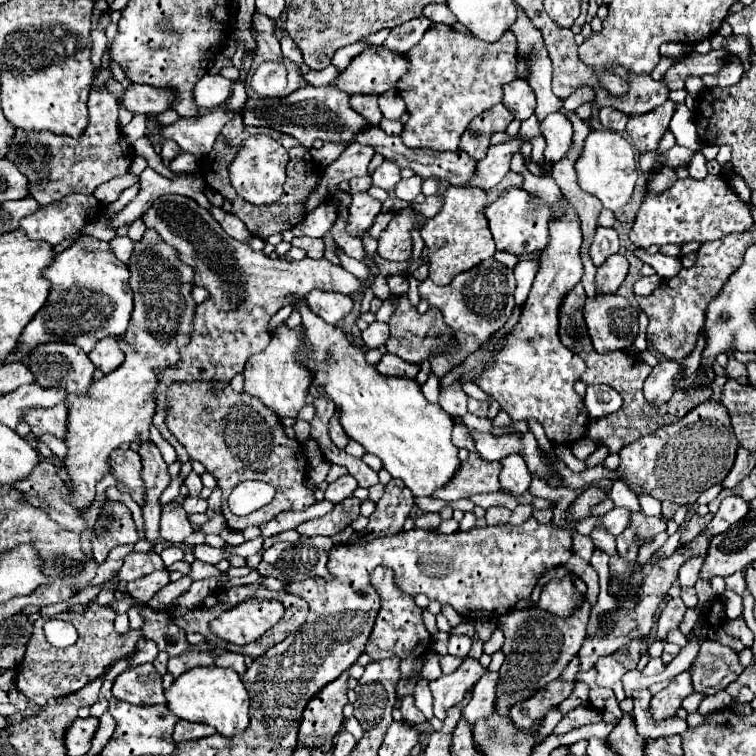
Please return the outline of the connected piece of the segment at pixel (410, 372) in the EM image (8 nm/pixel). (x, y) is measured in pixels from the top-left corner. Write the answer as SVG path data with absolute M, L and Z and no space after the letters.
M385 354L381 362L377 364L377 370L385 376L405 376L405 378L415 378L421 370L421 364L411 364L407 360L401 360L395 354Z

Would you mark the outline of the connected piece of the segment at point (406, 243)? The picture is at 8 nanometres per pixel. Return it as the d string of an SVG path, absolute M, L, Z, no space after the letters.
M403 210L397 214L395 220L381 232L379 236L379 256L385 260L405 262L411 258L413 242L411 242L411 228L415 224L415 214L411 210Z

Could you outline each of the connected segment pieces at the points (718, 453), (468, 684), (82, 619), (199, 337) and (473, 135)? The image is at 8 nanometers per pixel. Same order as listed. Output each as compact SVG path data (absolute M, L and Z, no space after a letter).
M707 400L681 420L627 444L621 450L621 466L617 472L635 494L651 494L657 500L673 498L677 504L687 506L695 504L705 488L719 484L729 474L737 448L739 444L727 408L715 400Z
M465 658L463 664L453 672L445 674L433 682L429 682L431 694L433 694L433 712L439 720L447 716L447 710L455 704L459 704L469 690L477 684L477 680L485 674L485 668L479 664L479 660Z
M91 600L87 604L85 612L81 612L81 614L75 614L75 612L59 614L57 616L59 620L71 622L79 632L77 642L67 648L49 646L49 642L45 640L45 634L43 634L45 616L39 618L35 622L35 630L33 630L33 644L29 644L25 658L17 668L17 690L27 700L33 700L35 704L45 706L49 700L53 700L57 696L73 694L79 688L83 688L87 682L99 678L107 670L109 664L127 656L129 652L133 652L141 644L141 638L143 638L141 632L129 632L129 634L115 632L113 626L115 617L115 610L111 606L101 606L95 600Z
M171 194L157 198L145 212L143 222L147 228L155 230L165 244L177 250L183 264L193 268L193 284L209 292L209 298L195 308L191 342L181 348L181 360L167 366L161 376L157 376L163 388L155 388L155 400L165 396L165 388L175 380L221 380L229 384L235 374L243 372L247 358L261 352L271 342L267 324L289 300L297 296L305 298L315 288L341 294L353 294L361 288L359 278L325 258L285 262L251 250L245 242L227 236L219 222L187 196Z
M503 104L491 106L481 116L477 116L469 122L469 126L463 132L461 146L465 146L465 152L475 162L483 160L487 154L487 148L489 148L491 134L503 132L511 120L513 120L513 116L507 112L507 108Z

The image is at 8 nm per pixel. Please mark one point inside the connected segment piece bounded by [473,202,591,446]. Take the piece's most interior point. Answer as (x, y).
(532, 376)

